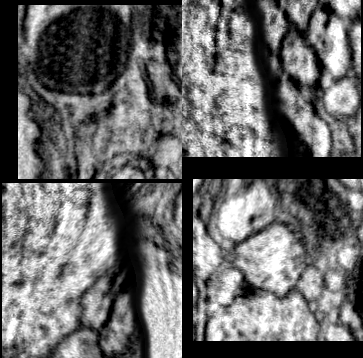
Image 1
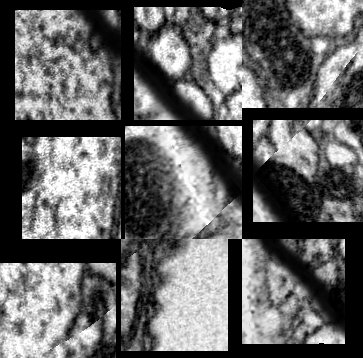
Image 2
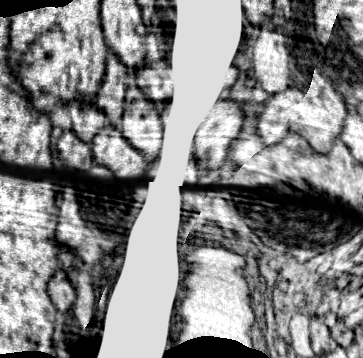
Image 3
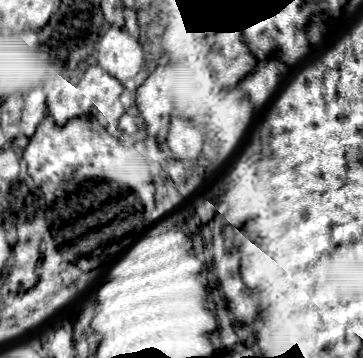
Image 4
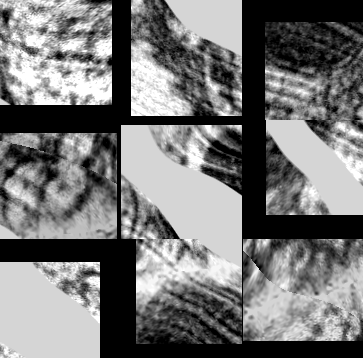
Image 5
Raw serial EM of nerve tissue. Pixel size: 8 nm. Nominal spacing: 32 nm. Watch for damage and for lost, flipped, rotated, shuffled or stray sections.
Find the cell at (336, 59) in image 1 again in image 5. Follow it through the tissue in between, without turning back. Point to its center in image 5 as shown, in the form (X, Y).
(68, 179)

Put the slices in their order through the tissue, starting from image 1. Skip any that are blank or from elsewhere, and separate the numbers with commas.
1, 4, 2, 5, 3

